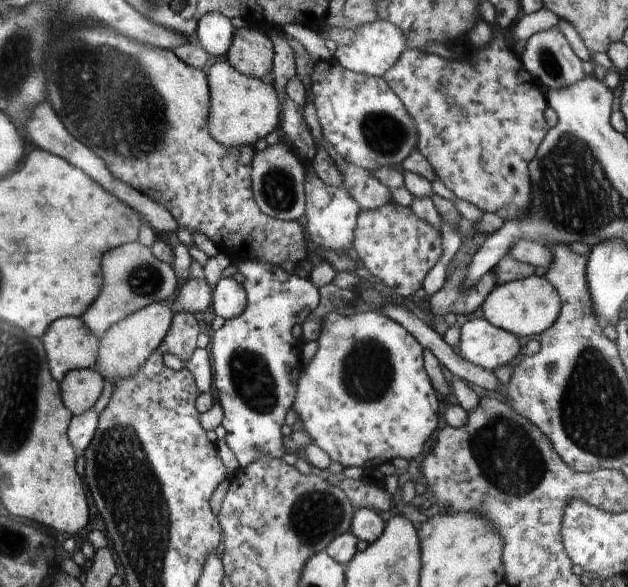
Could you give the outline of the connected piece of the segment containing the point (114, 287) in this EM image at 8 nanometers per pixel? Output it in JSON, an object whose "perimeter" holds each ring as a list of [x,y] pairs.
{"perimeter":[[[127,244],[125,248],[115,248],[105,256],[105,292],[101,300],[89,308],[81,320],[96,334],[103,338],[129,316],[157,302],[171,302],[175,298],[175,289],[180,287],[175,276],[173,265],[166,264],[152,253],[152,250],[141,244]]]}

